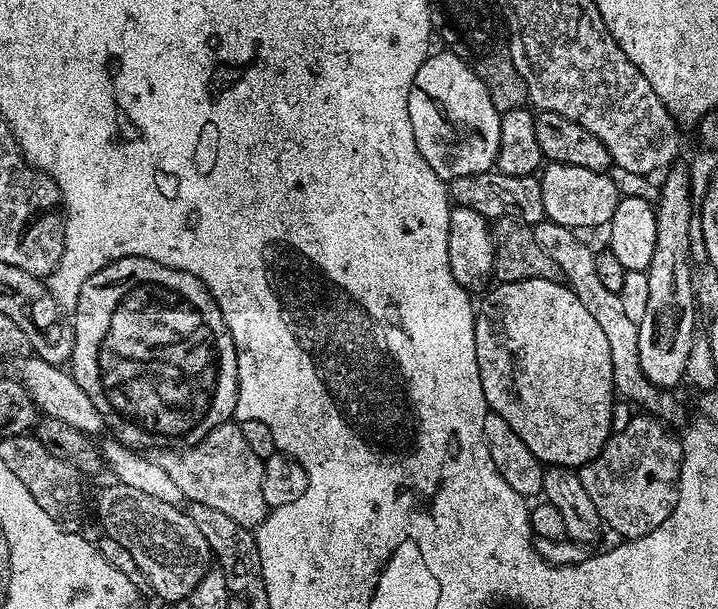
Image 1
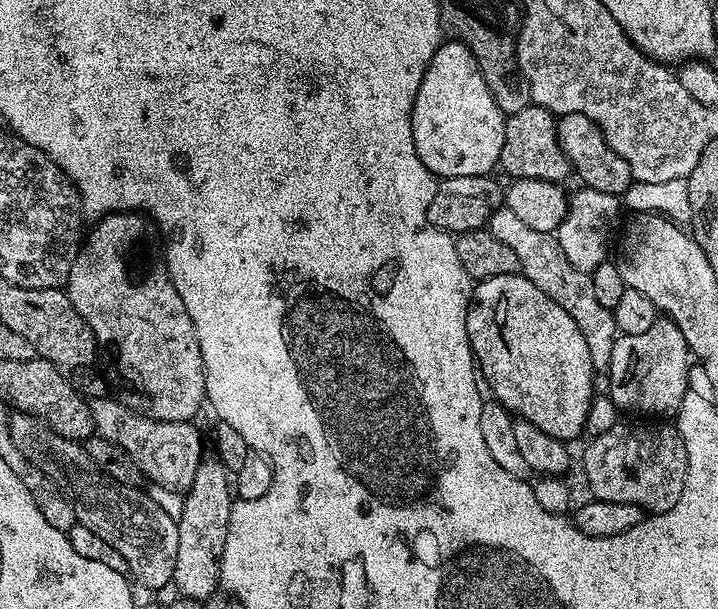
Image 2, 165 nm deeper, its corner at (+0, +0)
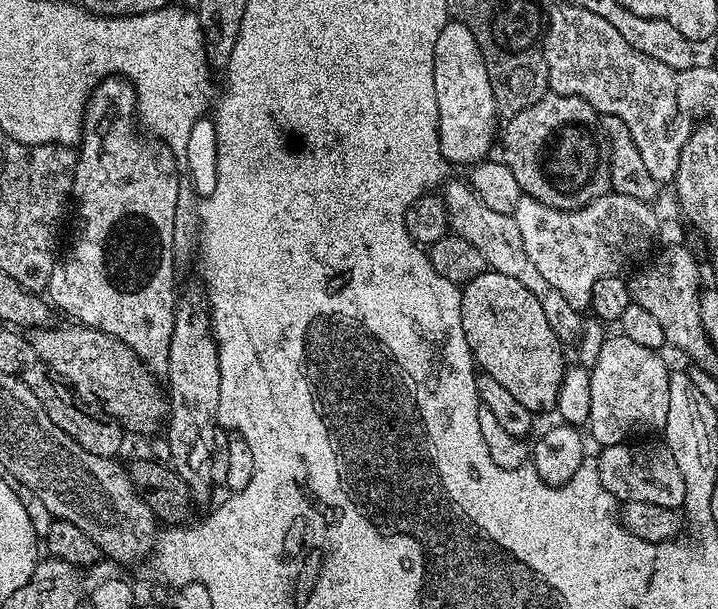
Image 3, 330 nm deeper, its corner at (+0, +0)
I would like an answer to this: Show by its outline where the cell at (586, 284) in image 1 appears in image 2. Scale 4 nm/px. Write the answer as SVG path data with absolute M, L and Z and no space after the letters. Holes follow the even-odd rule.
M501 206L492 215L490 230L500 242L506 242L506 246L510 246L514 254L518 254L522 275L530 282L534 282L538 290L554 298L554 302L558 302L558 306L562 306L562 310L566 310L566 314L570 314L570 318L578 322L578 330L582 330L582 336L586 338L586 346L590 346L590 358L593 362L608 358L612 344L618 337L613 309L598 303L598 298L594 295L591 275L572 265L560 249L555 235L526 226L526 222L522 222L522 218L518 218L518 214L511 212L507 206Z

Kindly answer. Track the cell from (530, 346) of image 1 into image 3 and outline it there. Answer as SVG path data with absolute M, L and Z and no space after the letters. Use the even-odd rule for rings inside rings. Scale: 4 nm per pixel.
M491 270L463 285L460 297L462 334L466 334L477 369L506 386L526 410L540 414L547 408L555 409L566 367L566 348L554 330L550 330L538 298L518 278L506 278L506 274Z

